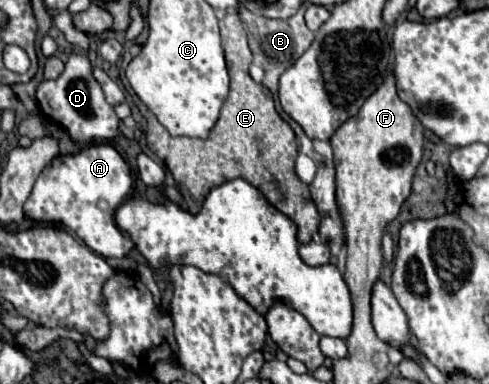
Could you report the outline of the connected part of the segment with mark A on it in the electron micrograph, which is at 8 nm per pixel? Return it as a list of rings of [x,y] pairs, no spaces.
[[[91,144],[79,154],[57,156],[35,180],[25,202],[25,216],[35,222],[59,222],[73,230],[95,254],[123,258],[133,250],[131,238],[115,224],[115,210],[129,196],[131,170],[111,144]]]

